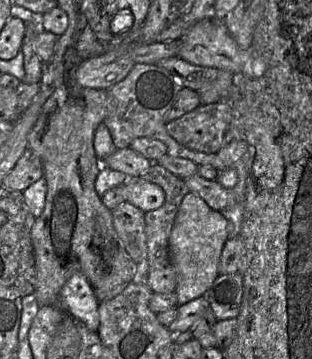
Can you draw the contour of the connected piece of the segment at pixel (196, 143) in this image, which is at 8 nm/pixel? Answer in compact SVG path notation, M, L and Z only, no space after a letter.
M229 101L200 104L183 116L165 123L168 134L184 147L206 154L218 153L232 120Z

